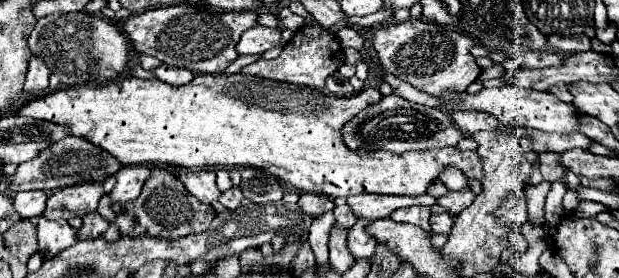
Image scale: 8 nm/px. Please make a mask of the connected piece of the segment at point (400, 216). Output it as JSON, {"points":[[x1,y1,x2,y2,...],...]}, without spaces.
{"points":[[411,206,411,208,403,208,397,210,389,216,395,222,405,222,405,224,413,224,419,226,421,230,429,232,429,206]]}

